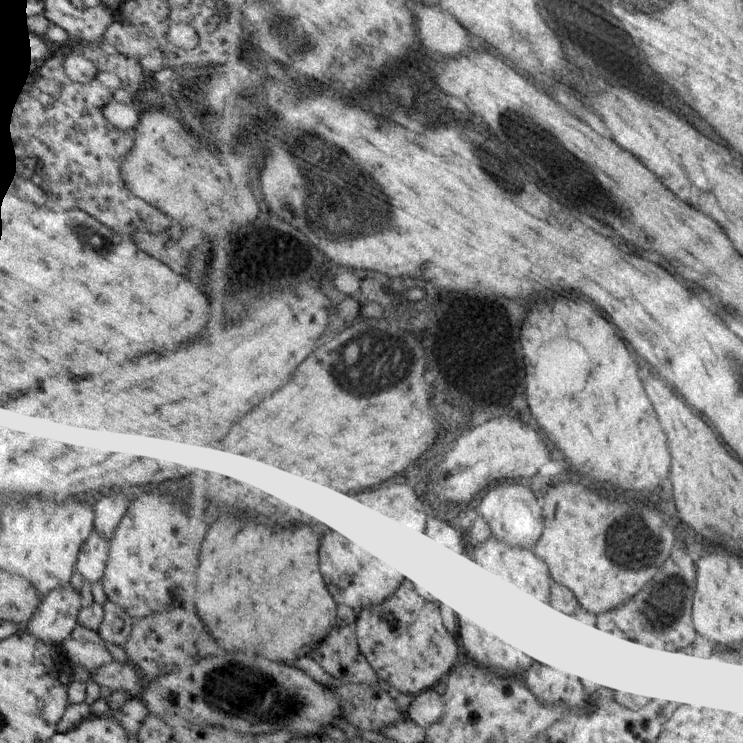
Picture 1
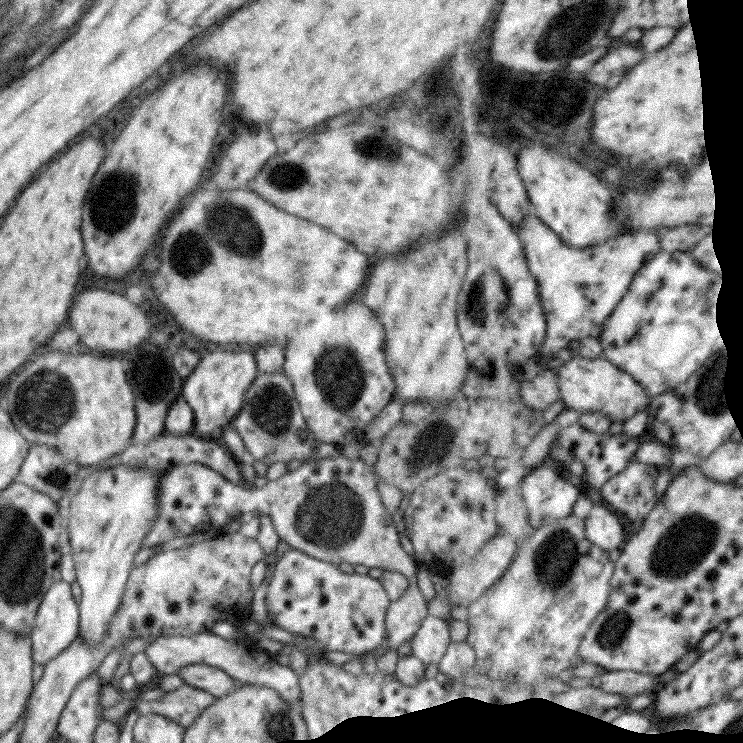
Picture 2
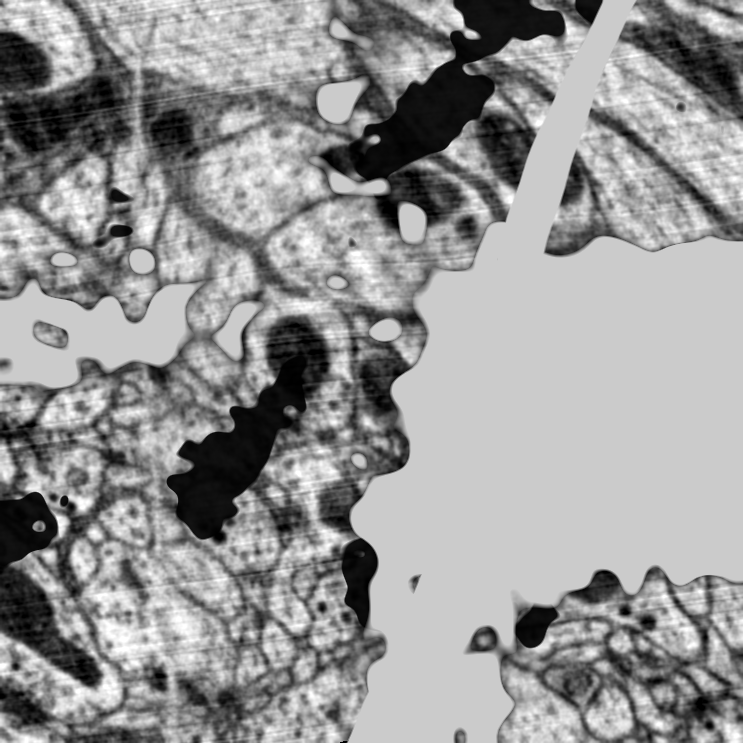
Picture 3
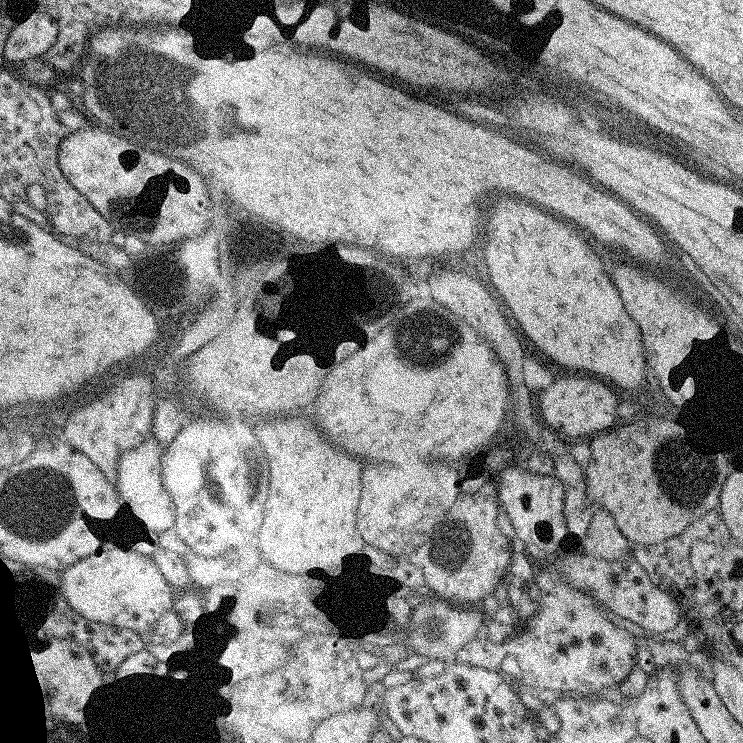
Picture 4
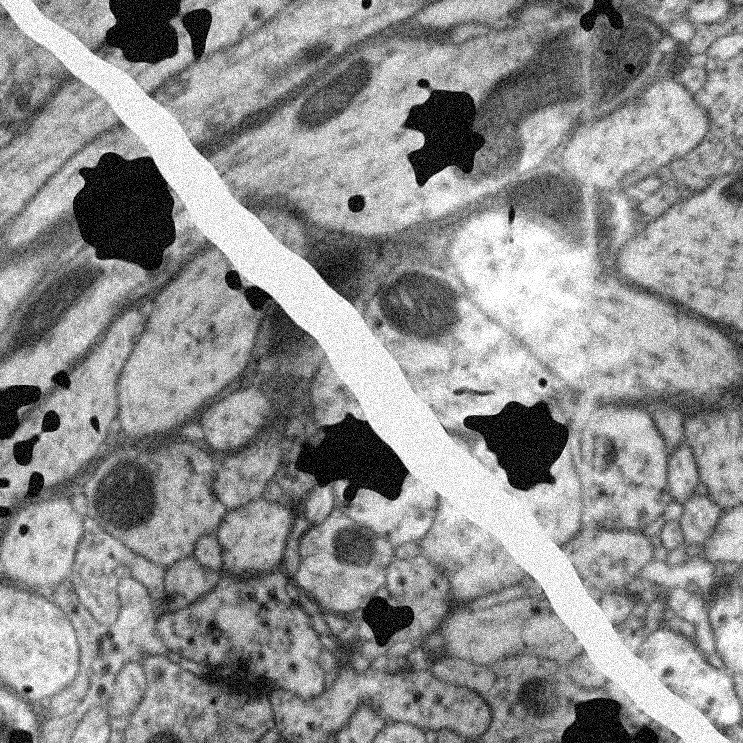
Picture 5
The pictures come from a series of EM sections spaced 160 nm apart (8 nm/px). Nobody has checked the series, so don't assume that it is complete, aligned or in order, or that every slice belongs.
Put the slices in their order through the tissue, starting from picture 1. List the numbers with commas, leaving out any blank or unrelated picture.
1, 5, 4, 2, 3

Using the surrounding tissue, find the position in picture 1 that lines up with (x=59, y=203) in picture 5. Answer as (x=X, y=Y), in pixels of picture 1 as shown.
(x=725, y=253)

